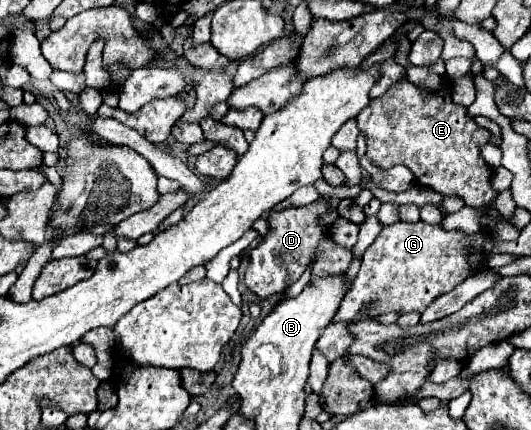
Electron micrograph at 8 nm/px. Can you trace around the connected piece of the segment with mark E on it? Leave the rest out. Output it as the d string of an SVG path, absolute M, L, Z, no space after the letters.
M400 82L400 84L392 86L384 96L372 100L368 104L368 108L358 114L356 120L358 120L360 132L366 134L366 142L368 142L366 156L375 165L385 170L398 164L408 166L414 172L418 184L428 186L428 188L440 192L442 196L460 196L466 202L466 206L472 206L482 212L488 212L494 208L494 200L498 194L490 188L492 172L478 152L480 144L486 144L490 140L490 132L480 128L474 120L470 120L466 116L464 106L458 106L452 102L452 84L450 82L446 82L436 94L426 94L410 82Z

